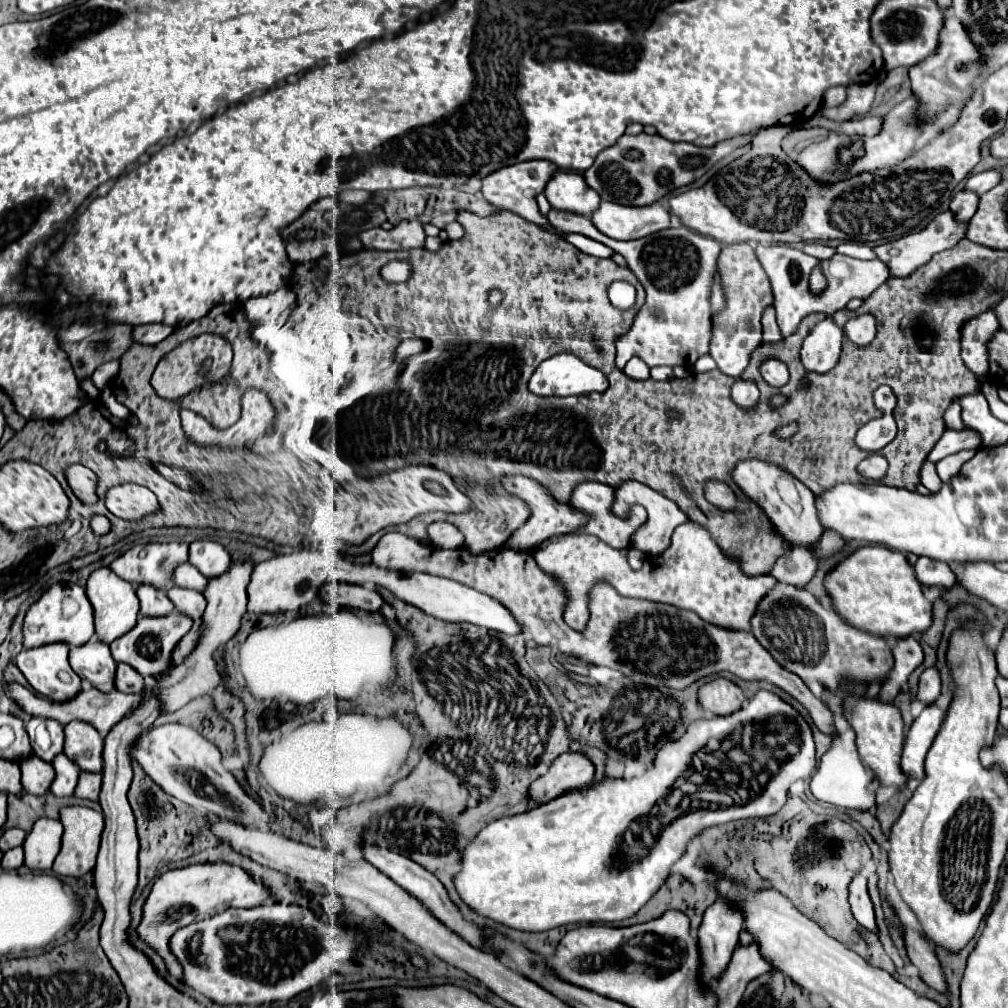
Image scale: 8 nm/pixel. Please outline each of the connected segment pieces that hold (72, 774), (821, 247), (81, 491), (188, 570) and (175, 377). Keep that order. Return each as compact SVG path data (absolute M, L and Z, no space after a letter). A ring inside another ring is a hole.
M60 754L56 756L56 762L52 762L56 768L56 780L52 782L52 794L54 796L72 796L80 778L80 766L72 762L68 756Z
M806 242L802 246L802 250L806 254L810 254L810 256L816 256L816 258L832 258L834 252L836 252L836 248L826 246L826 244L820 244L820 242Z
M72 464L66 470L66 480L68 480L72 492L80 498L80 502L84 502L84 504L96 502L94 484L98 482L98 478L90 468L84 468L82 464Z
M182 564L176 570L176 586L196 590L196 592L204 592L208 586L208 578L204 578L192 564Z
M198 334L192 338L194 340L187 340L181 343L176 349L169 352L162 360L160 364L156 366L156 372L152 376L152 386L156 388L156 392L164 398L170 398L170 400L176 400L188 392L192 392L194 388L198 388L204 377L212 377L212 382L222 382L229 378L229 371L233 359L232 344L228 344L228 340L220 334ZM212 356L214 362L205 370L203 368L204 358Z

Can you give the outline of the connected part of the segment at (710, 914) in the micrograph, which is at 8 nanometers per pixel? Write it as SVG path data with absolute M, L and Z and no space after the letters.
M718 898L706 912L700 924L698 942L704 958L704 982L716 980L728 966L730 956L738 944L738 934L744 926L740 908L728 898Z

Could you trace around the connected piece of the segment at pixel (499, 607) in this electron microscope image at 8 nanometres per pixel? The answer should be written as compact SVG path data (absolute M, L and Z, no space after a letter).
M352 564L352 584L368 584L368 582L388 588L396 598L428 612L430 616L446 620L446 622L468 622L468 624L490 628L490 630L504 632L504 634L522 634L524 632L524 626L512 616L512 612L508 612L508 608L500 600L496 600L488 594L482 594L474 588L468 588L460 582L448 580L448 578L420 574L420 572L416 572L416 574L384 572L382 568L376 568L374 564Z

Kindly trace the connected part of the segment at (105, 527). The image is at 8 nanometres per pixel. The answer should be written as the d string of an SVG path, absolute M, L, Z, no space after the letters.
M102 515L93 516L91 519L91 528L97 536L102 536L109 532L110 522L109 520Z

